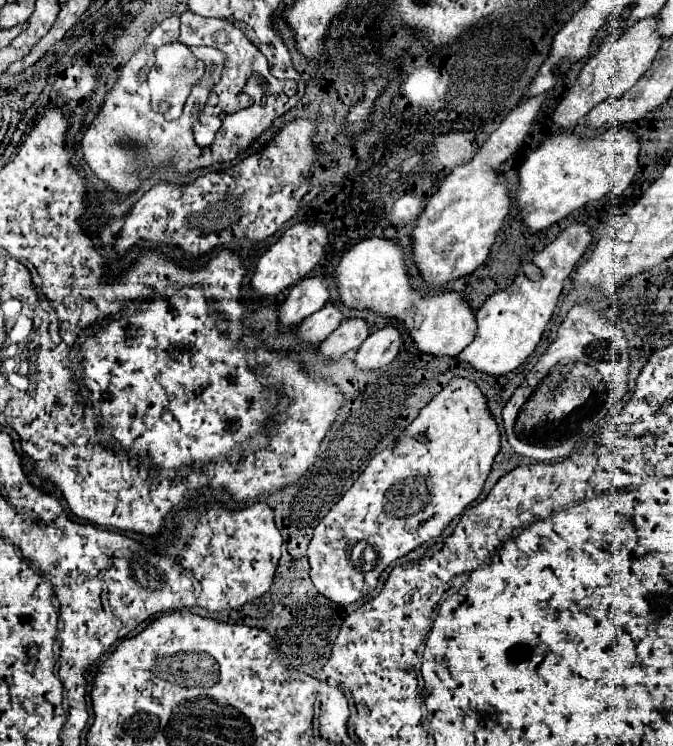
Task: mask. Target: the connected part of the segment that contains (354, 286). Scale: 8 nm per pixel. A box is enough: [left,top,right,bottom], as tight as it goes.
[332,238,476,358]

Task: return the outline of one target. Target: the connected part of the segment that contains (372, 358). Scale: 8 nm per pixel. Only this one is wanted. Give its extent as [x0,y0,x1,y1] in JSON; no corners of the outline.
[354,326,402,370]

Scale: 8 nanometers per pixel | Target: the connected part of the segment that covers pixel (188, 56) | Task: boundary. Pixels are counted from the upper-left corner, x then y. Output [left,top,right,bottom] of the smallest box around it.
[148,42,205,120]

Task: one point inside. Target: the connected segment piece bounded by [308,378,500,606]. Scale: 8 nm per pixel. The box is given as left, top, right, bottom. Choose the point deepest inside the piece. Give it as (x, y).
(407, 495)

